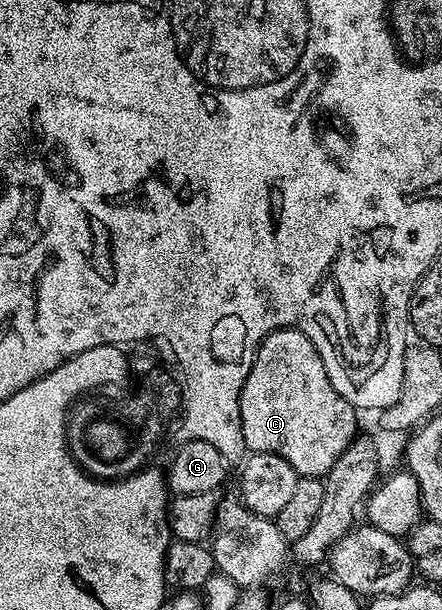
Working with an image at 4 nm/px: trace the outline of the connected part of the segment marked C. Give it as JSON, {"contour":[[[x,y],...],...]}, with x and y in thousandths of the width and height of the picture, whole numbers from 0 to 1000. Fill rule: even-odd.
{"contour":[[[656,538],[622,541],[586,566],[586,575],[577,579],[577,589],[572,590],[572,603],[545,636],[545,656],[541,661],[545,662],[545,708],[550,710],[550,720],[561,739],[622,743],[627,748],[636,748],[640,754],[649,754],[670,770],[672,777],[688,784],[731,784],[738,780],[744,767],[753,767],[753,761],[762,761],[762,754],[783,741],[790,728],[808,715],[810,705],[803,703],[812,698],[814,680],[808,677],[803,667],[790,662],[790,656],[781,649],[771,649],[762,636],[753,636],[753,630],[735,610],[735,597],[717,577],[717,570],[704,562],[699,551],[690,551],[679,541]]]}

